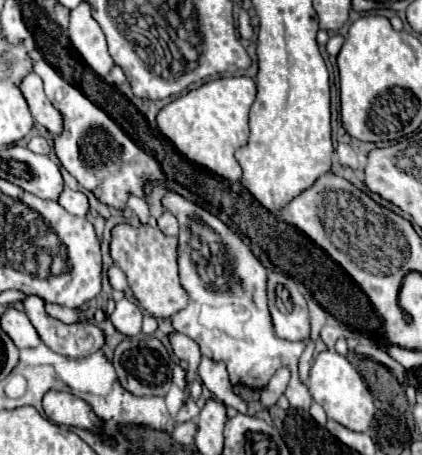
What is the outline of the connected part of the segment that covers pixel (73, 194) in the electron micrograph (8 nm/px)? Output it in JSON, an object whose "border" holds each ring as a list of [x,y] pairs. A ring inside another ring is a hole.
{"border":[[[68,187],[62,191],[58,203],[60,203],[68,213],[78,215],[78,217],[86,217],[86,213],[90,211],[88,197],[86,197],[82,191],[74,191],[74,189],[68,189]]]}

